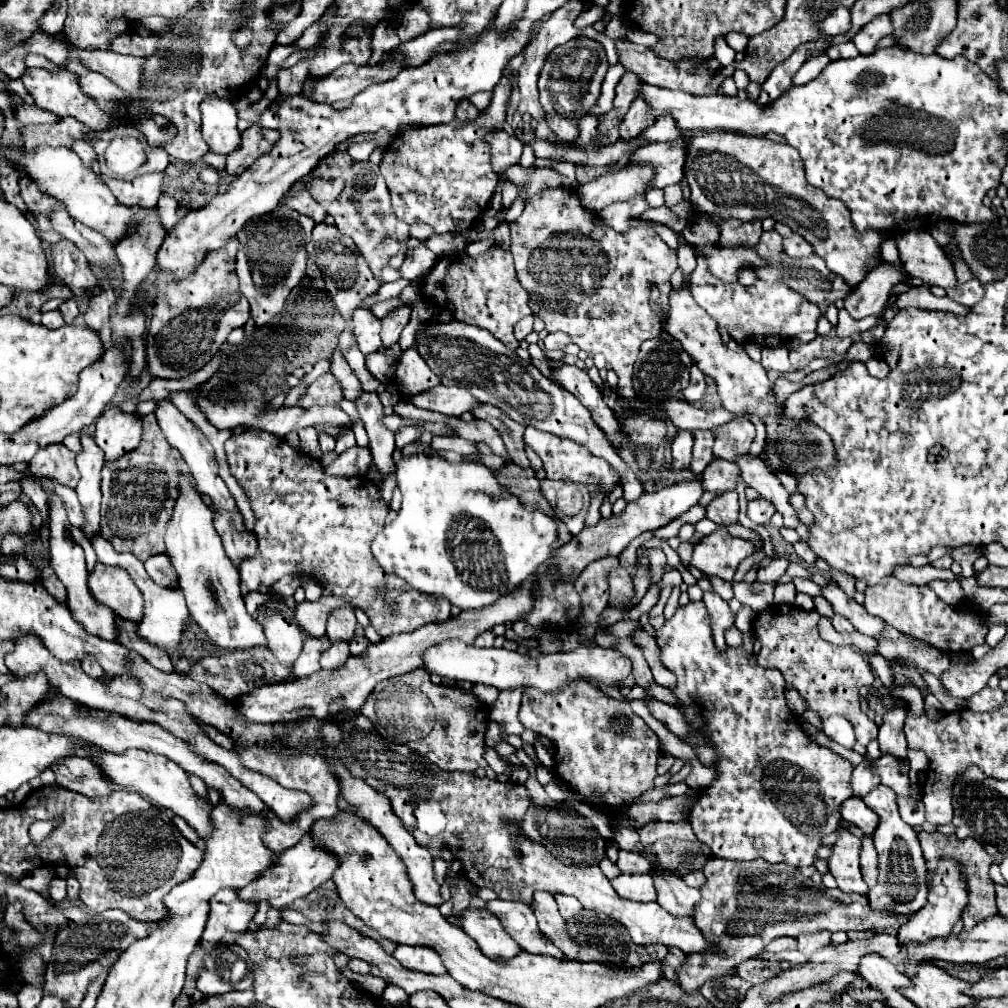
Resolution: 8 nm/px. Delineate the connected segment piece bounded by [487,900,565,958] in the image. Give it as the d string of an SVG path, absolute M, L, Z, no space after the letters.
M493 900L487 902L487 908L501 920L505 930L517 940L517 944L531 954L547 954L553 958L565 958L553 942L549 942L539 926L533 910L523 902L505 902L505 900Z

